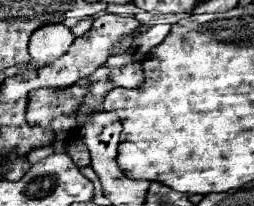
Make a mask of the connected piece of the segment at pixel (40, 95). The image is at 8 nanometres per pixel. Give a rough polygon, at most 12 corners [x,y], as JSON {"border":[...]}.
{"border":[[106,66],[58,92],[30,92],[28,122],[50,126],[56,152],[80,126],[102,110],[112,88]]}

